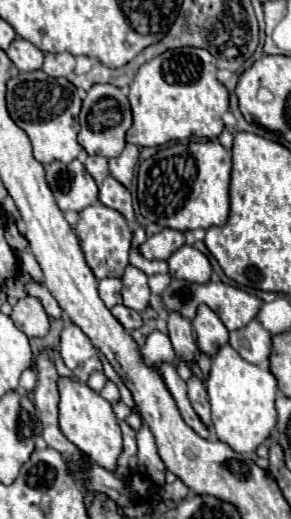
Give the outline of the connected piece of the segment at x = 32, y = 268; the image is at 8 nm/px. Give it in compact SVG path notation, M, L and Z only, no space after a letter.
M24 249L24 251L18 255L18 261L20 261L22 271L28 271L28 273L32 275L32 279L36 279L38 283L44 281L44 279L42 279L42 269L40 269L38 261L34 259L34 255L32 255L28 249Z

